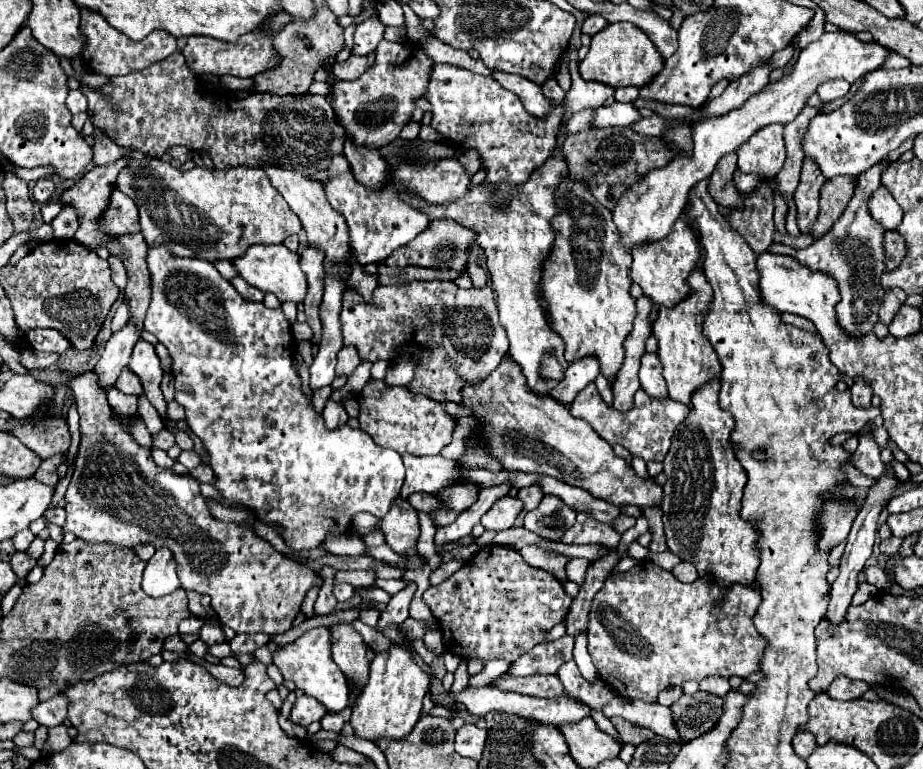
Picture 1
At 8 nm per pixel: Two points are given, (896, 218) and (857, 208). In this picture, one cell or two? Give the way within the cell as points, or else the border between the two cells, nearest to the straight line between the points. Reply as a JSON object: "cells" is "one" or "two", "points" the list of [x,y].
{"cells":"two","points":[[881,186],[872,193],[869,200],[869,210],[872,219],[879,223],[885,232]]}

